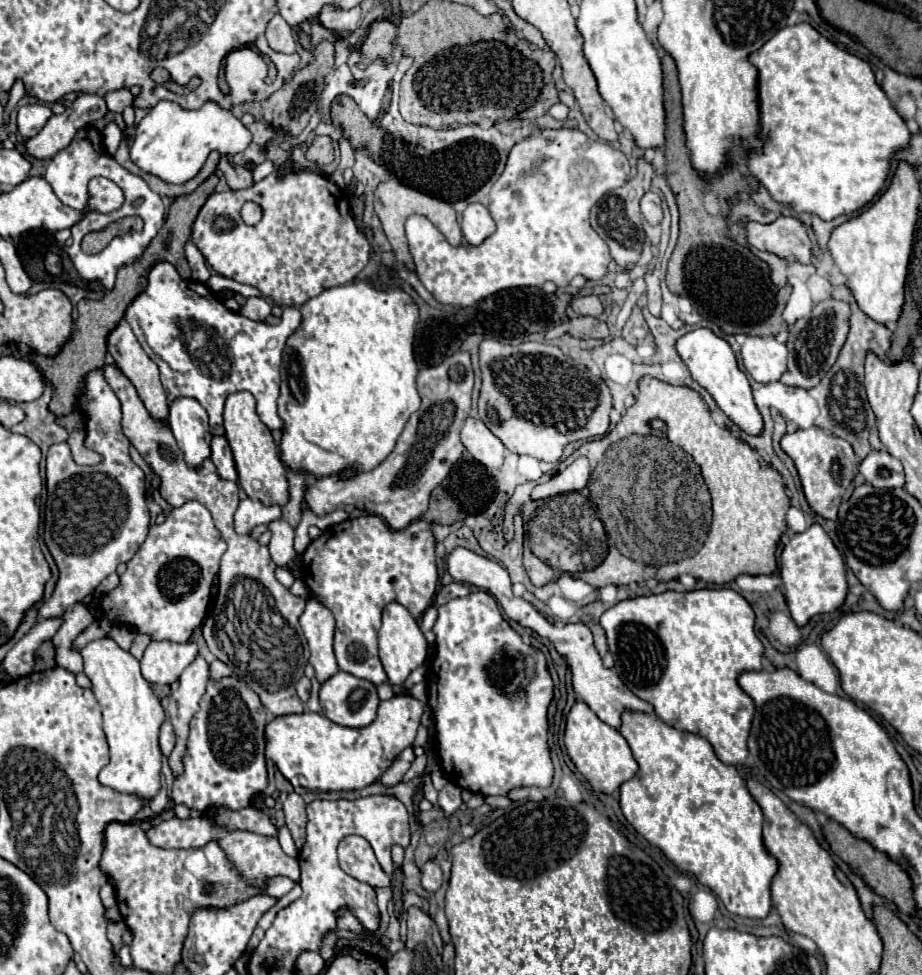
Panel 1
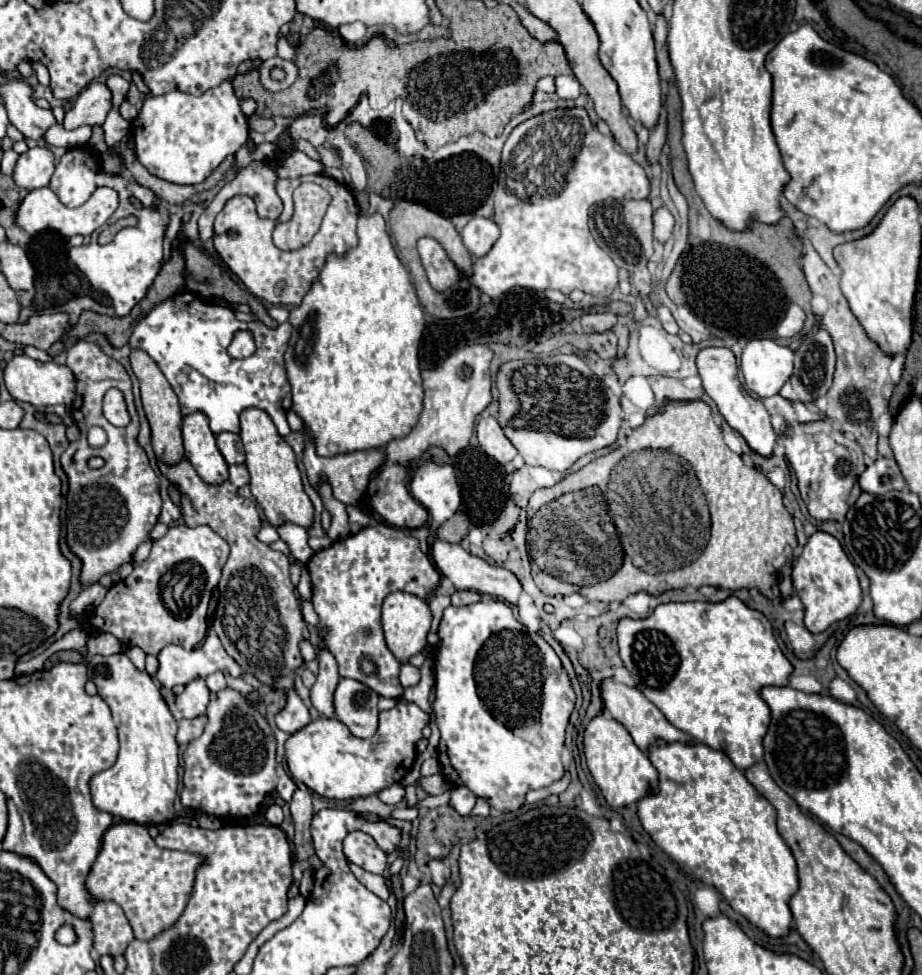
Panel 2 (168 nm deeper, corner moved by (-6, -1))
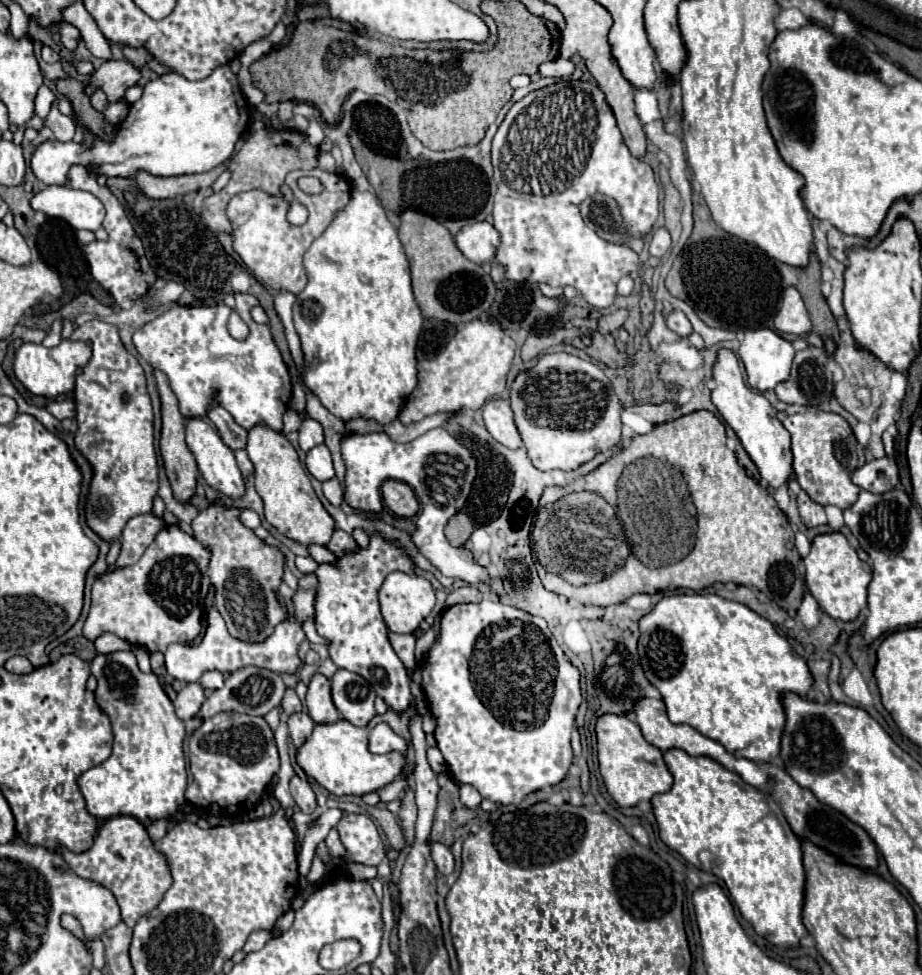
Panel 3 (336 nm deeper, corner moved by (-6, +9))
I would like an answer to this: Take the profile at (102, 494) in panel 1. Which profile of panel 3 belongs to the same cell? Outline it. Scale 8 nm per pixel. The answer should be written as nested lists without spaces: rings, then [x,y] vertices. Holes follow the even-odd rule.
[[[88,321],[72,333],[74,341],[92,341],[92,359],[84,367],[82,375],[76,377],[76,447],[86,455],[94,469],[94,479],[90,485],[86,519],[88,525],[108,541],[114,541],[122,535],[128,519],[152,511],[152,499],[158,491],[158,465],[154,449],[154,411],[152,401],[146,389],[146,375],[142,365],[134,355],[130,355],[120,339],[118,327],[102,321]]]

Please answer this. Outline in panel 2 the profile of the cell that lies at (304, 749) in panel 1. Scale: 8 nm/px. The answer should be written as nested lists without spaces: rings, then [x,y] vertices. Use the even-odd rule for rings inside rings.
[[[404,699],[390,711],[382,711],[380,727],[370,739],[354,737],[338,719],[318,717],[286,739],[286,763],[294,779],[322,797],[366,797],[402,781],[416,759],[416,743],[422,739],[422,729],[428,723],[430,715]]]

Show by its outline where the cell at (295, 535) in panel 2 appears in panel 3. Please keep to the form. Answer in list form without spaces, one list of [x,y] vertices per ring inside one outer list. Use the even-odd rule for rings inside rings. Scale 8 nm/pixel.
[[[310,545],[310,547],[308,547],[308,551],[310,551],[310,557],[312,557],[318,565],[322,565],[322,563],[336,565],[336,555],[334,555],[332,551],[328,551],[326,547],[320,547],[320,545]]]

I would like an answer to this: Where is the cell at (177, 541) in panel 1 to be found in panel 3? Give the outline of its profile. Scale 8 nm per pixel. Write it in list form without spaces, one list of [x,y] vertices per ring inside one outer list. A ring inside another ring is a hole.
[[[178,525],[164,527],[150,543],[150,547],[144,551],[138,563],[128,567],[118,567],[96,579],[92,587],[92,607],[84,623],[84,637],[96,641],[100,635],[112,633],[130,645],[148,649],[148,653],[158,653],[158,651],[164,653],[170,643],[192,643],[192,639],[202,629],[204,597],[210,587],[206,575],[208,559],[210,553],[194,537],[184,533]]]

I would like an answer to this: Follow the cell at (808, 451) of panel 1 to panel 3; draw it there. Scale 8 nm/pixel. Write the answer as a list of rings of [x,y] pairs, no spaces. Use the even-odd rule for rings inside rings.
[[[806,411],[784,419],[784,427],[792,435],[794,471],[800,487],[820,505],[836,505],[848,509],[858,499],[860,489],[850,481],[852,473],[864,465],[864,449],[856,441],[846,419],[826,411]]]

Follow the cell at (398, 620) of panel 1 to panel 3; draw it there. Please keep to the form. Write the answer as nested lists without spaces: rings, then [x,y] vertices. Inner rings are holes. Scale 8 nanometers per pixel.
[[[394,571],[390,573],[382,587],[380,587],[380,607],[382,607],[382,617],[388,625],[390,631],[394,633],[414,633],[420,625],[420,621],[424,621],[430,611],[434,609],[436,603],[436,595],[434,595],[434,587],[432,583],[416,573],[402,573],[402,571]]]

